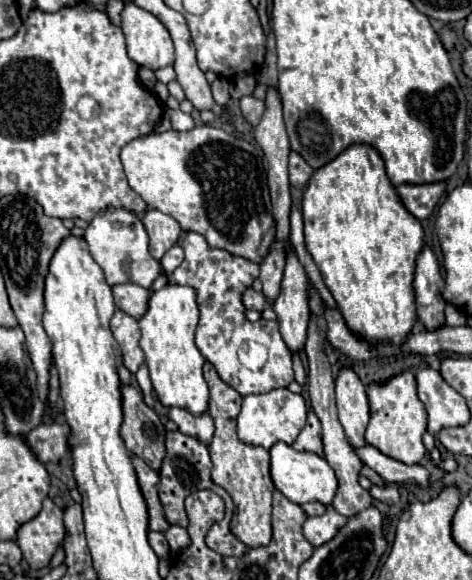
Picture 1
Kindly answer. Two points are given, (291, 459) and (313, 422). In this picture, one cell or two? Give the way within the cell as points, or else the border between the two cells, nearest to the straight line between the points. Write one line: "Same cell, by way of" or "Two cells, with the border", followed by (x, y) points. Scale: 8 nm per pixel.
Two cells, with the border (292, 445), (292, 448), (294, 448), (294, 450), (312, 452), (312, 454), (317, 454), (318, 456), (324, 457)

